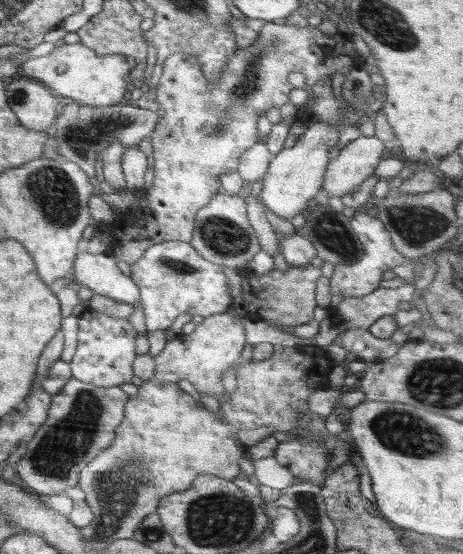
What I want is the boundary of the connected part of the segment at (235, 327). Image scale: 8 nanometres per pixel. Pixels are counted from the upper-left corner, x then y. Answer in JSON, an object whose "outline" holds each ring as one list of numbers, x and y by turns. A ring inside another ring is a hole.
{"outline":[[230,309,206,317,191,334,181,334,168,341,164,349,153,357,154,379,160,383,174,384,181,380,189,381,197,391,206,393,208,397,220,399,227,394,222,384,222,373,230,367,235,366,238,369,242,363,240,357,245,347,247,343,244,324,230,312]]}

